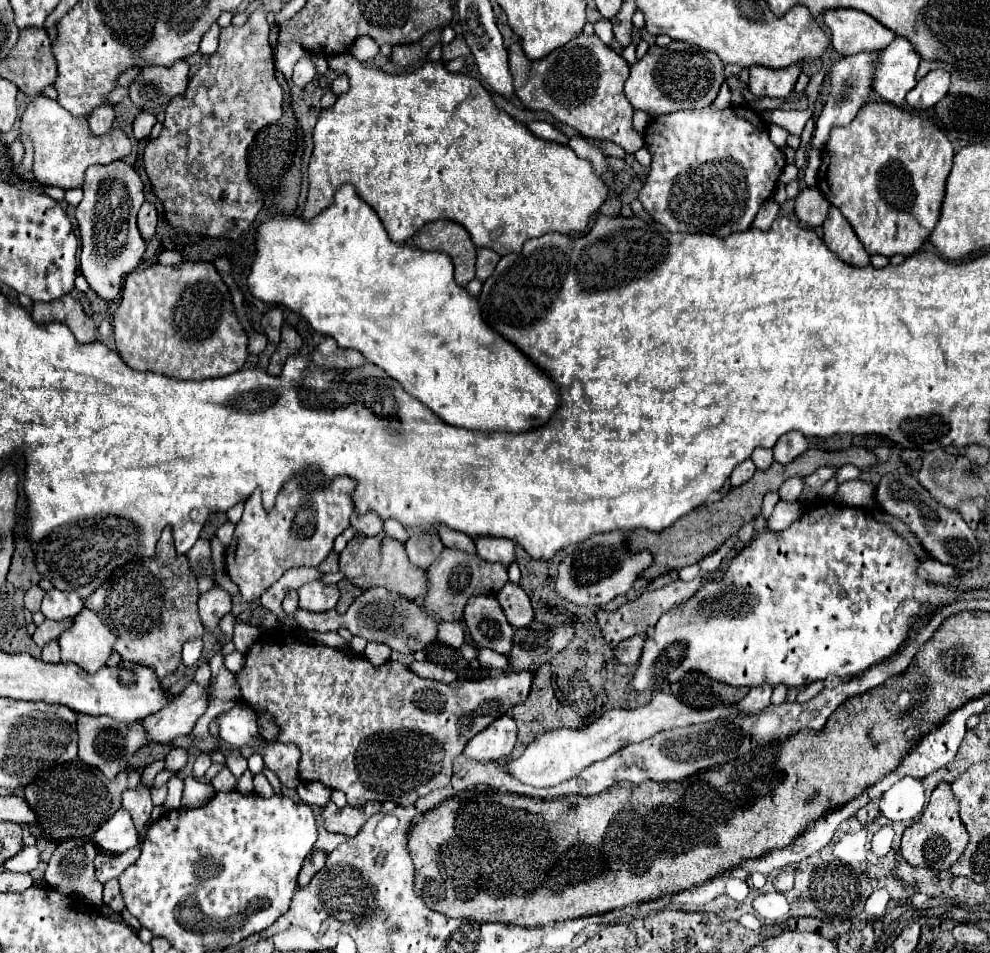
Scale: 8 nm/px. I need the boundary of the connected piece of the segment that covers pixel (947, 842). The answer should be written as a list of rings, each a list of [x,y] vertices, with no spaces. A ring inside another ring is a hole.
[[[942,782],[932,792],[930,804],[926,806],[920,820],[914,822],[910,828],[906,828],[902,836],[902,856],[910,866],[922,866],[930,870],[948,870],[966,850],[968,838],[970,836],[958,816],[958,800],[954,798],[950,786]]]

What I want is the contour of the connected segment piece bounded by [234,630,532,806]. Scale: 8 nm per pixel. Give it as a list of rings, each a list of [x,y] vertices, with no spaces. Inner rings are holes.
[[[270,630],[270,634],[264,634],[248,650],[248,654],[246,654],[246,666],[240,672],[236,672],[234,678],[236,678],[236,684],[240,688],[242,702],[246,702],[254,712],[268,714],[270,718],[274,718],[274,722],[278,726],[276,740],[282,742],[282,744],[294,744],[302,752],[300,762],[298,762],[298,776],[300,776],[300,780],[304,780],[304,782],[322,782],[324,786],[328,786],[332,790],[344,792],[350,806],[364,806],[370,800],[376,800],[376,802],[392,800],[392,802],[396,802],[400,806],[412,806],[418,798],[430,794],[432,790],[438,790],[438,788],[448,786],[448,782],[452,778],[452,762],[462,754],[466,742],[470,738],[474,738],[478,732],[482,732],[496,718],[508,714],[508,710],[512,710],[516,704],[524,702],[526,696],[528,696],[528,692],[530,692],[530,682],[532,682],[532,674],[530,672],[508,674],[508,676],[486,678],[486,680],[474,680],[474,682],[472,680],[464,680],[462,682],[462,716],[460,716],[460,682],[442,684],[442,682],[434,682],[434,680],[424,680],[424,678],[416,676],[414,672],[410,672],[400,662],[392,662],[392,660],[386,662],[386,664],[382,664],[382,666],[374,666],[364,656],[358,656],[358,654],[352,654],[352,652],[344,652],[344,650],[338,650],[338,648],[306,644],[298,636],[294,636],[292,632],[280,632],[280,630]],[[394,696],[398,696],[402,700],[400,708],[392,708],[390,706],[390,700]]]

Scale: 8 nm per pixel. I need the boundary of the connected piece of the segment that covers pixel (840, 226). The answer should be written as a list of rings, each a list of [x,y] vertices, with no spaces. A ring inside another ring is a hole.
[[[832,206],[826,220],[824,220],[824,242],[826,246],[846,264],[864,268],[870,264],[870,256],[866,254],[864,246],[858,242],[858,236],[854,234],[850,222],[844,218],[844,214]]]

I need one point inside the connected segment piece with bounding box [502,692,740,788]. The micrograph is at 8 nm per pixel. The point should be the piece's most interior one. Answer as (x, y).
(554, 757)

